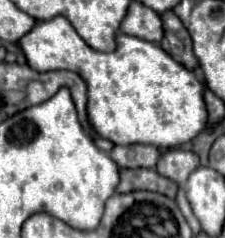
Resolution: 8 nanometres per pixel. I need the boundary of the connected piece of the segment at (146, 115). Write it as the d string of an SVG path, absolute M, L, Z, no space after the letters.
M65 17L37 21L31 31L17 41L27 59L27 65L33 67L33 71L45 73L55 69L67 69L81 75L87 85L87 121L93 131L103 139L115 145L147 143L155 147L177 147L199 135L207 125L207 111L203 101L203 83L197 79L197 75L179 65L157 43L149 43L125 33L117 33L115 43L117 47L111 53L91 49Z

